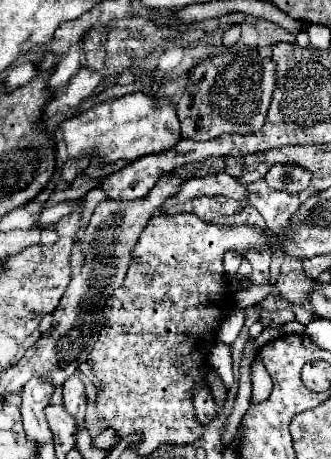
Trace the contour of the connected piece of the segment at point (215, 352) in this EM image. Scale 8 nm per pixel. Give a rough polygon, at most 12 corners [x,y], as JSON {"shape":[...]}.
{"shape":[[216,340],[209,363],[229,391],[234,382],[230,346]]}

